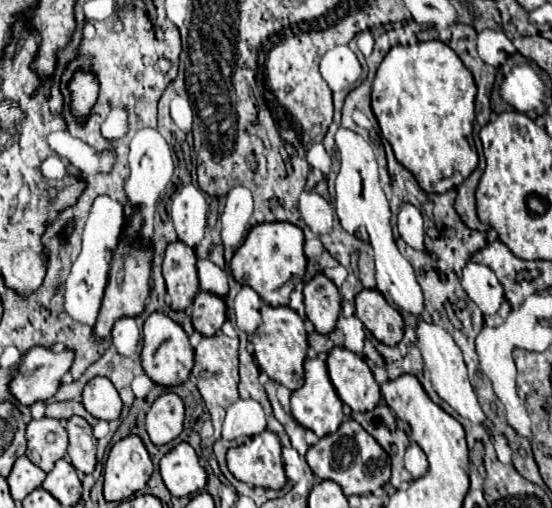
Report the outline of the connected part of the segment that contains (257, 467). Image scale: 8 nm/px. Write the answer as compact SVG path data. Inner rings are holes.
M263 430L259 436L247 438L241 446L229 448L227 466L237 480L249 486L279 490L287 480L281 460L281 442L271 430Z

